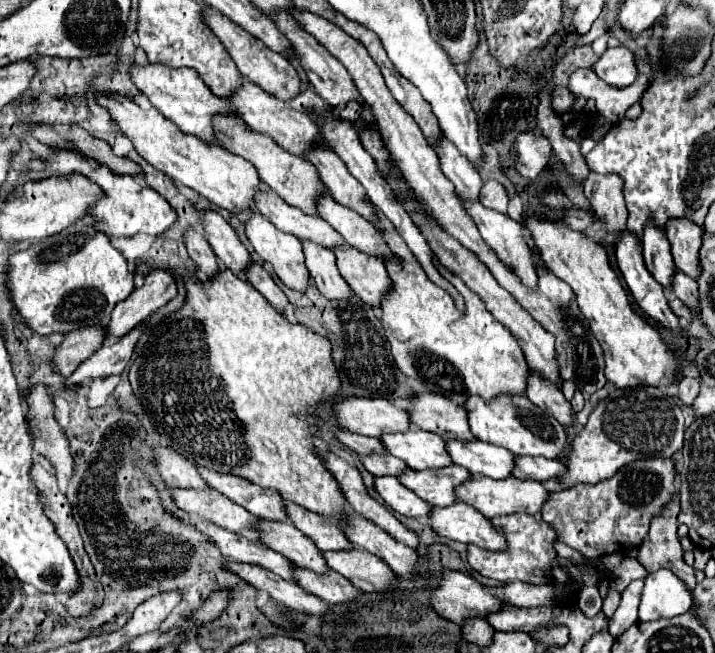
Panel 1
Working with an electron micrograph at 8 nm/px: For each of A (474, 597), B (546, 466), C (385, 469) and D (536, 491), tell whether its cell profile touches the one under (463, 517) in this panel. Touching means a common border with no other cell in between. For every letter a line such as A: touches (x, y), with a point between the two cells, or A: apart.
A: apart
B: apart
C: apart
D: touches (475, 508)

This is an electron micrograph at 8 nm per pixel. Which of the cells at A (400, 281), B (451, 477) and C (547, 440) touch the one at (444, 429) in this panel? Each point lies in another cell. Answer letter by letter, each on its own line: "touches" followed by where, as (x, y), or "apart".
A: touches (442, 395)
B: apart
C: touches (467, 422)

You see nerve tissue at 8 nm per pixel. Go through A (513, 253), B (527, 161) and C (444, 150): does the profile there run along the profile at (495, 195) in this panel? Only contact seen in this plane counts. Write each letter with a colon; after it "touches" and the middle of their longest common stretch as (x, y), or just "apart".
A: touches (490, 208)
B: apart
C: touches (480, 190)

